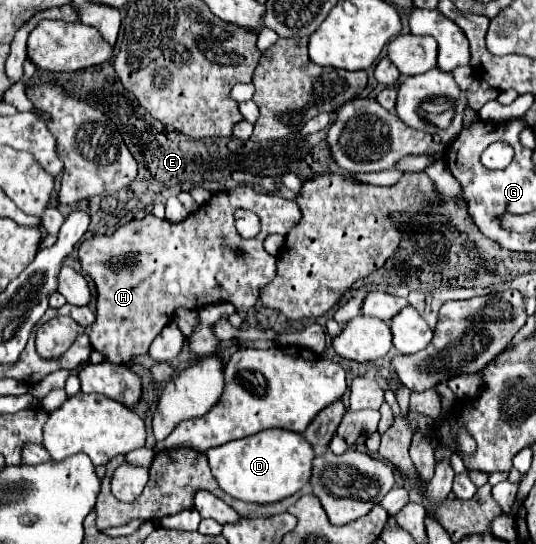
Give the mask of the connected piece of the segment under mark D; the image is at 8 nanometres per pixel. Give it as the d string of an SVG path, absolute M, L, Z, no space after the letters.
M265 429L251 437L213 447L205 455L209 459L213 477L227 495L245 503L265 505L291 497L309 483L313 447L301 433Z

